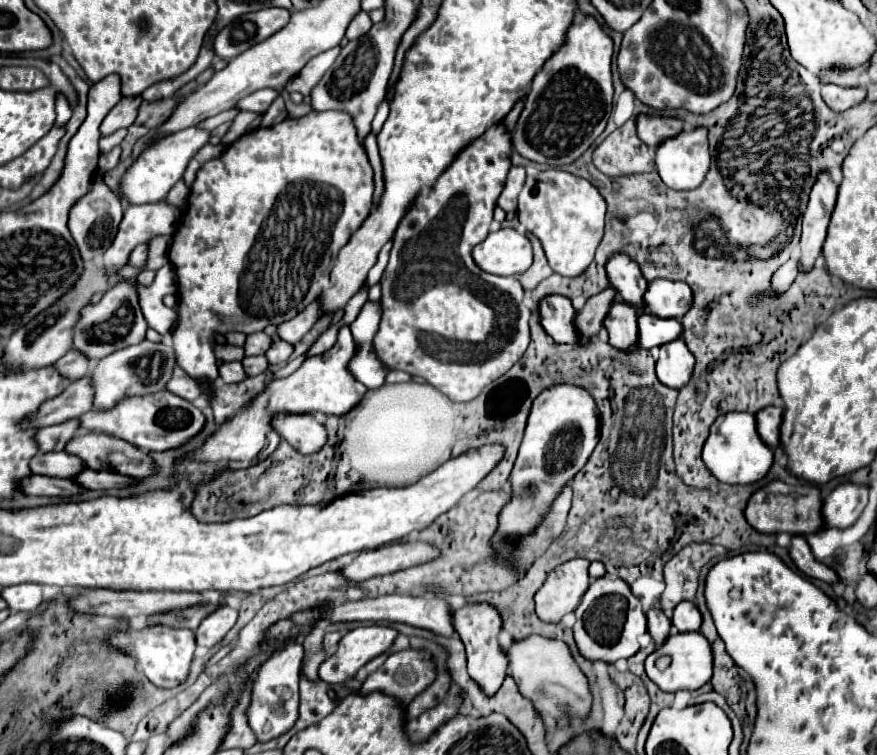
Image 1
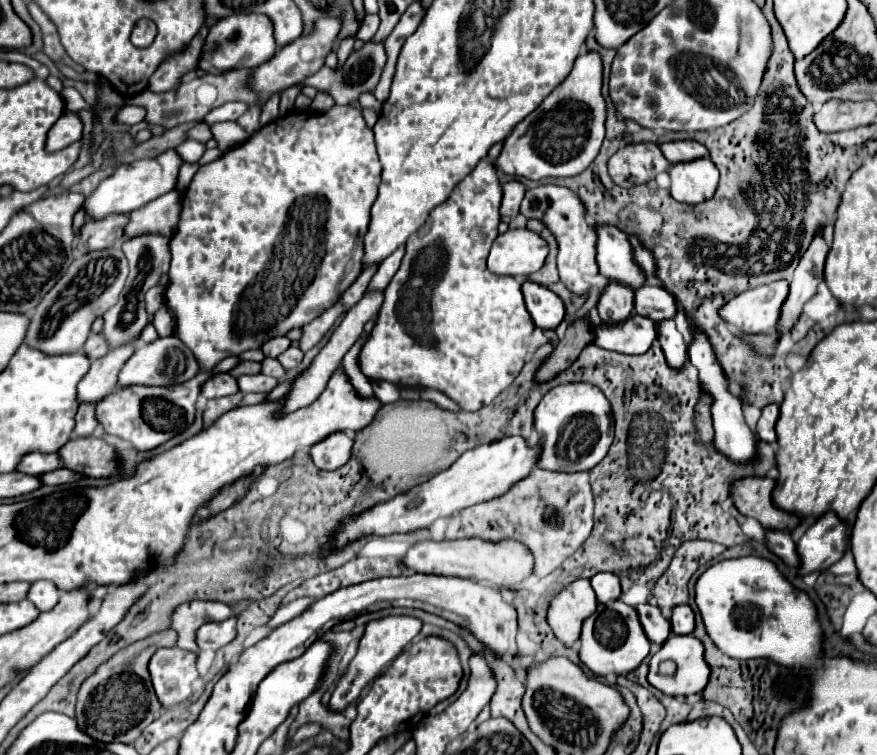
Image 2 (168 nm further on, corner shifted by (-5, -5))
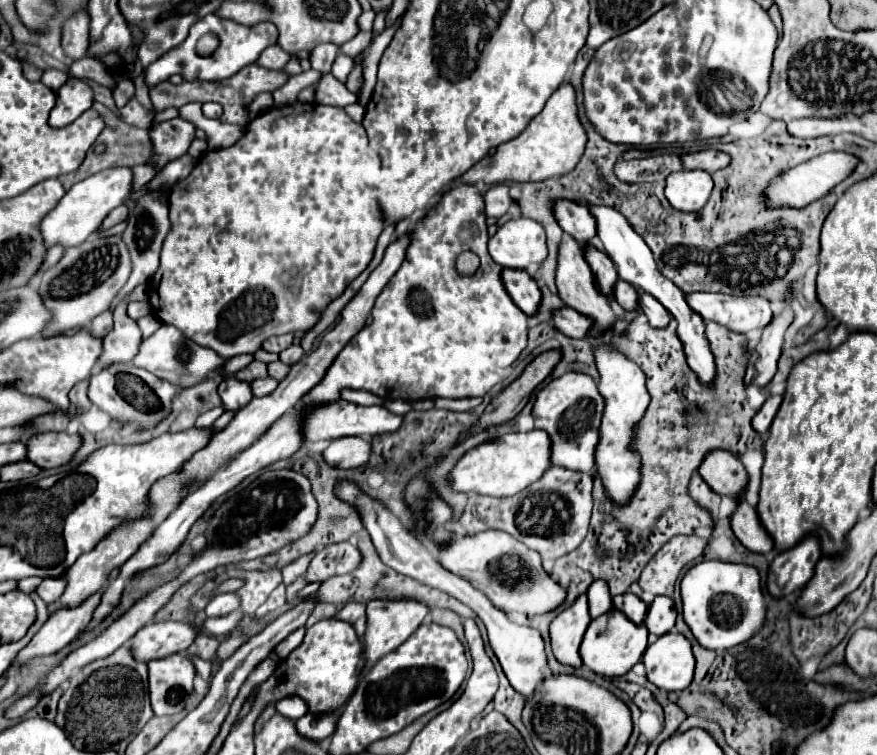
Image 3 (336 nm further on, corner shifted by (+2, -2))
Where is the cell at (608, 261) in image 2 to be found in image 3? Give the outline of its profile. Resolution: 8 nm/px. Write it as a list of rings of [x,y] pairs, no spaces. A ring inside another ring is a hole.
[[[553,201],[551,211],[565,233],[569,233],[581,245],[591,243],[597,227],[593,225],[593,217],[585,205],[575,201]]]

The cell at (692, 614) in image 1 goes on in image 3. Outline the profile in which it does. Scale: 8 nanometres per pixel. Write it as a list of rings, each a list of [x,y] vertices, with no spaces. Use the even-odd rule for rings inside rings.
[[[655,597],[647,609],[643,623],[645,623],[649,633],[659,637],[659,635],[669,633],[673,629],[675,617],[677,617],[677,613],[675,613],[673,601],[669,597]]]

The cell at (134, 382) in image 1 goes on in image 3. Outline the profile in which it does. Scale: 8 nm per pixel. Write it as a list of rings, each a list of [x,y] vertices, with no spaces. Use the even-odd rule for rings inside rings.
[[[161,325],[151,337],[143,339],[141,349],[137,357],[133,359],[133,365],[147,369],[149,373],[155,373],[159,379],[165,379],[173,385],[179,385],[183,389],[195,387],[201,381],[209,379],[213,373],[219,373],[225,359],[221,359],[217,353],[213,353],[207,347],[201,347],[193,341],[189,341],[181,331],[177,331],[173,325]]]

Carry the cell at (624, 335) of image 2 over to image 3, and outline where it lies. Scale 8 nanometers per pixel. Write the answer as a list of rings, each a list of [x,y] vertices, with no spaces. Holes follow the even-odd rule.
[[[571,307],[555,309],[553,321],[555,321],[555,329],[567,337],[585,339],[585,333],[589,331],[589,321],[585,321],[585,317],[581,317],[581,313],[577,313]]]

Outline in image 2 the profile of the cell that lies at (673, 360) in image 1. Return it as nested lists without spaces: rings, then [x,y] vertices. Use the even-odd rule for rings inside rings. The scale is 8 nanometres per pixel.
[[[668,320],[664,324],[658,324],[660,328],[660,346],[664,350],[666,362],[672,370],[682,370],[688,360],[688,344],[684,342],[682,334],[678,332],[674,320]]]

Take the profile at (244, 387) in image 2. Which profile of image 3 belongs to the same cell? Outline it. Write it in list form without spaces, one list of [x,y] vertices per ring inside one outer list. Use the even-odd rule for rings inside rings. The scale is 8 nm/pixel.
[[[273,377],[257,379],[257,381],[253,381],[253,383],[251,383],[255,397],[265,397],[265,395],[271,395],[271,393],[277,389],[277,385],[279,385],[279,381],[275,381]]]

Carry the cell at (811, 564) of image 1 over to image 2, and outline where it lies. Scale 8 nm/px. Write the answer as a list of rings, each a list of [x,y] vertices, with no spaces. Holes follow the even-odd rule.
[[[766,530],[766,540],[768,540],[768,548],[776,556],[780,556],[788,566],[800,568],[800,556],[796,552],[796,542],[792,540],[788,532],[768,532]]]

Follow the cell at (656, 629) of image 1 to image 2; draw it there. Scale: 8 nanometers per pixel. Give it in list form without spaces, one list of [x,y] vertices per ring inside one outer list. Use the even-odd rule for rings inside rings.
[[[640,604],[636,606],[642,628],[646,632],[646,636],[650,638],[650,642],[662,646],[666,642],[666,638],[670,636],[670,622],[662,616],[662,610],[658,606],[650,606],[650,604]]]

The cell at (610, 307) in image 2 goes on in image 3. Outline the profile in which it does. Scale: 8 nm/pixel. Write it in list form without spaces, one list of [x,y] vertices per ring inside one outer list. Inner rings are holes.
[[[591,243],[583,247],[583,253],[585,253],[585,261],[589,263],[589,267],[593,271],[597,287],[601,289],[601,293],[611,295],[613,293],[613,285],[619,279],[613,261],[599,247],[595,247]]]

